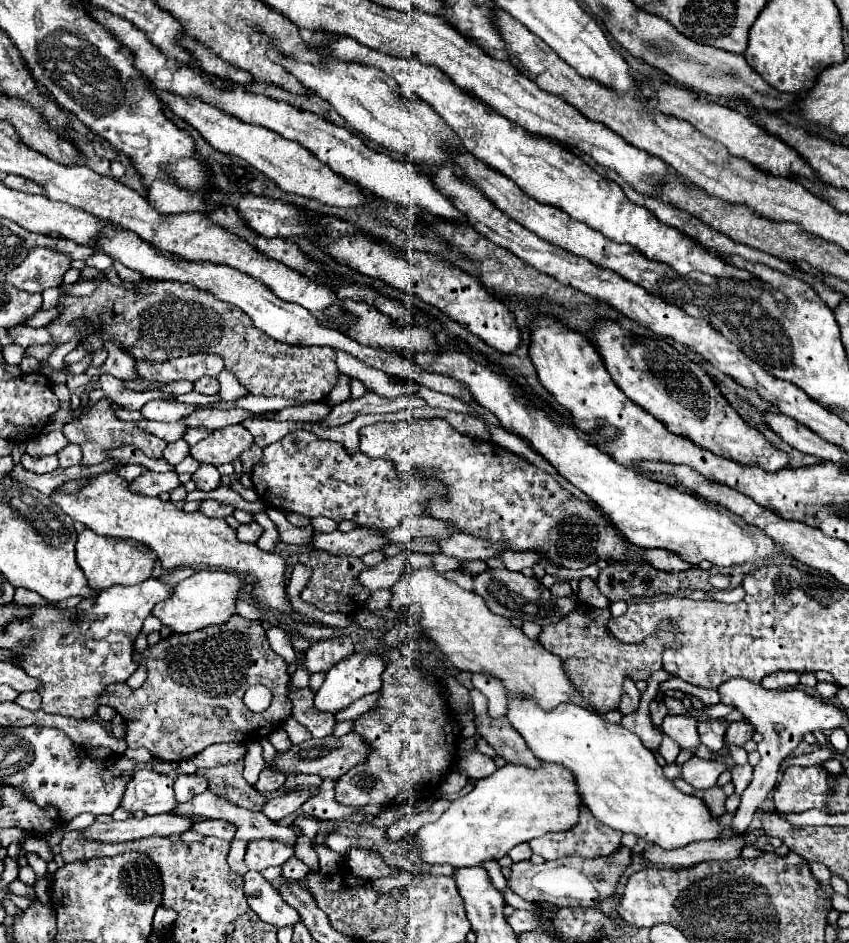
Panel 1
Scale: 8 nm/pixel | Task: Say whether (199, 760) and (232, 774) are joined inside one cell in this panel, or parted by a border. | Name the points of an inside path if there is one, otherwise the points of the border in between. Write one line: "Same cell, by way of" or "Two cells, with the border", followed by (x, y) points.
Two cells, with the border (198, 768), (210, 768), (217, 767), (220, 765), (227, 765), (228, 763), (238, 761), (238, 759), (241, 759), (243, 756), (245, 756)

